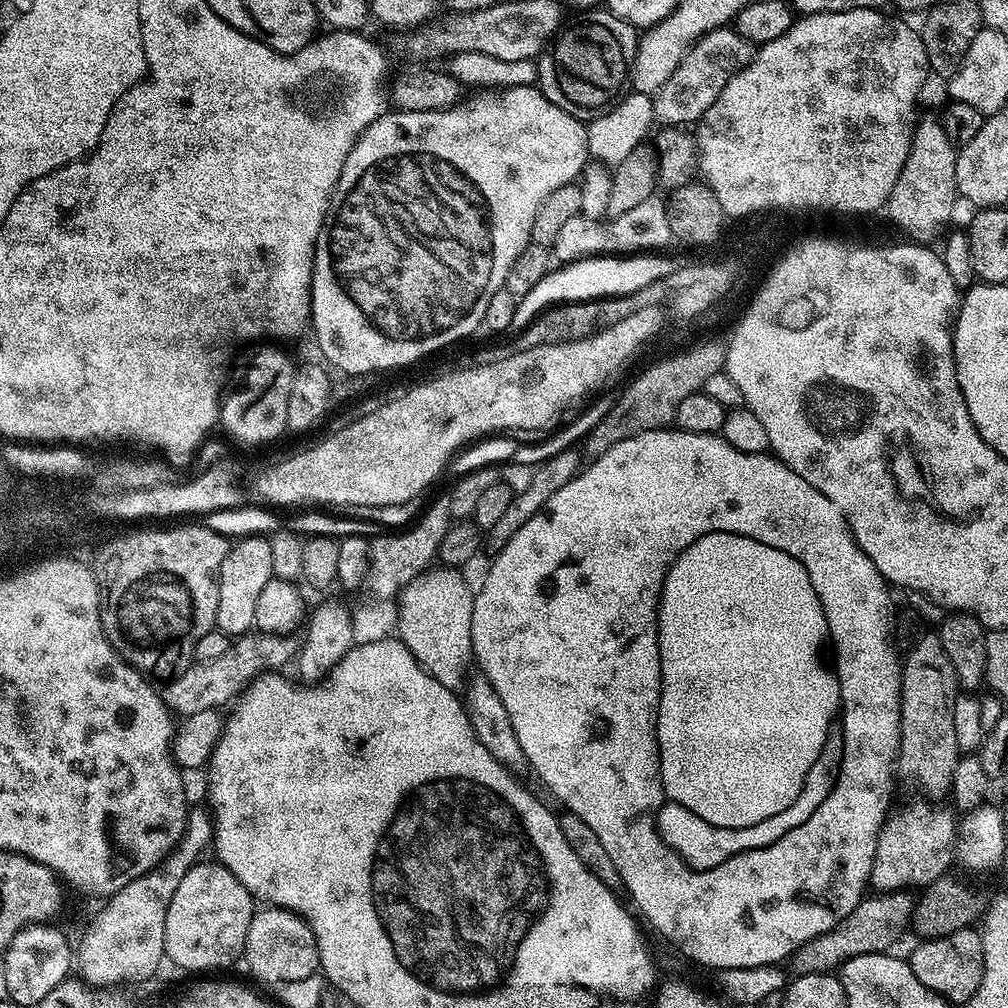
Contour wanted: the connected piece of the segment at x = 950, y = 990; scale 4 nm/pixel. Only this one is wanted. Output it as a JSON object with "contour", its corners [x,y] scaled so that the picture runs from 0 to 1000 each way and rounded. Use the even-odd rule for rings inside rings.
{"contour":[[[967,920],[946,923],[946,927],[938,927],[935,931],[913,933],[906,942],[903,955],[907,962],[907,970],[915,974],[927,986],[938,988],[946,998],[959,997],[966,990],[970,978],[974,978],[976,965],[976,930]]]}

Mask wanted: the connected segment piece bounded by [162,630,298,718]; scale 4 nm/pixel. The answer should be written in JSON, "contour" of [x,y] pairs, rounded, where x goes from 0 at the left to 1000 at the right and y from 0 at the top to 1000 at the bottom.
{"contour":[[[257,625],[233,632],[230,642],[212,657],[192,657],[162,680],[161,693],[167,699],[167,705],[182,712],[188,708],[196,708],[200,704],[221,703],[221,698],[240,687],[251,673],[264,666],[282,665],[285,659],[287,662],[291,658],[296,643],[288,636],[286,631],[271,631],[269,627]]]}

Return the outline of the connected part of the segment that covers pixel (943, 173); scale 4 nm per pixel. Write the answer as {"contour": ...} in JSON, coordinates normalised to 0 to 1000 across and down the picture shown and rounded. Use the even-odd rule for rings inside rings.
{"contour":[[[914,118],[910,122],[908,131],[905,132],[903,153],[895,165],[895,173],[891,173],[891,181],[887,181],[887,188],[883,192],[879,203],[879,211],[898,230],[900,237],[905,240],[925,240],[933,230],[933,225],[944,214],[948,206],[950,191],[948,188],[948,153],[949,144],[938,137],[938,129],[934,125],[932,118]]]}

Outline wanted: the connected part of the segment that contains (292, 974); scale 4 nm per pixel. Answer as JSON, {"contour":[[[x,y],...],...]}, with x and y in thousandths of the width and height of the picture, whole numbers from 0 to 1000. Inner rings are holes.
{"contour":[[[259,901],[262,901],[259,905],[258,902],[251,904],[248,923],[244,923],[241,955],[246,955],[247,962],[262,976],[283,978],[313,966],[317,958],[317,947],[305,915],[293,905],[285,905],[283,901]]]}

